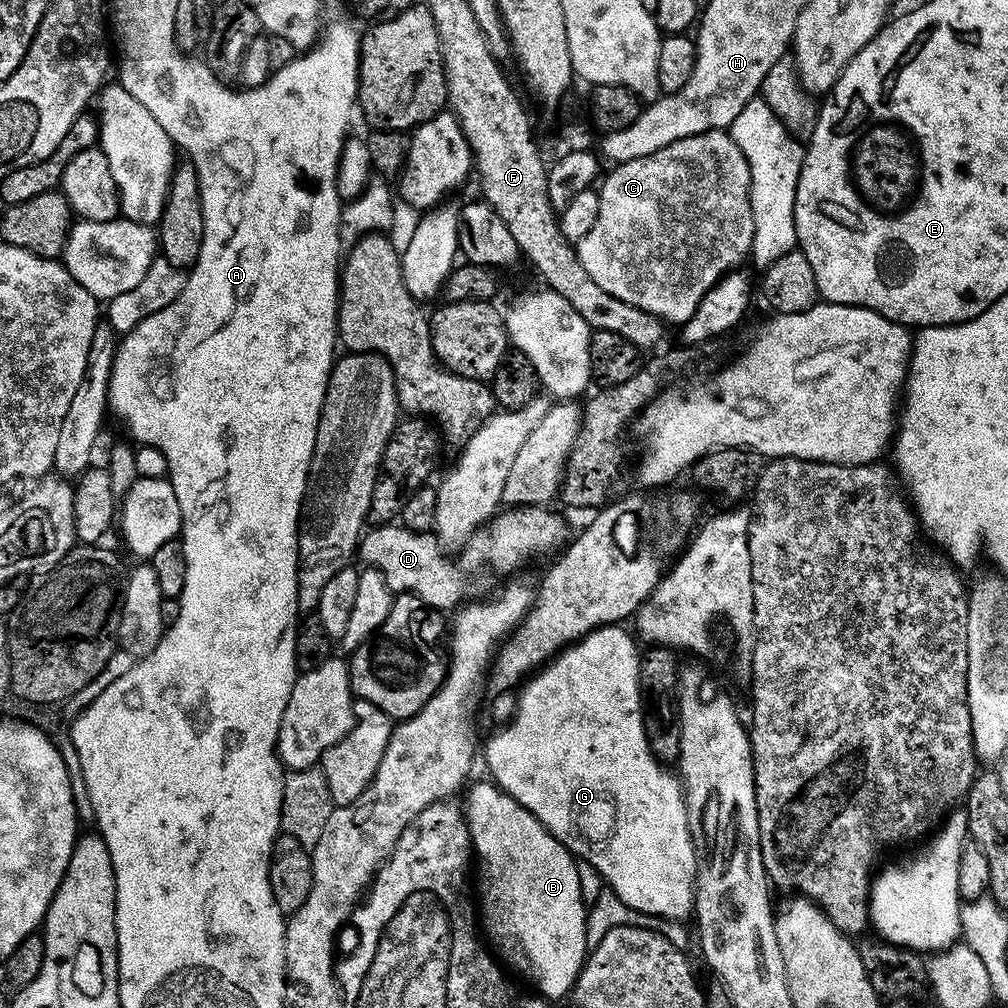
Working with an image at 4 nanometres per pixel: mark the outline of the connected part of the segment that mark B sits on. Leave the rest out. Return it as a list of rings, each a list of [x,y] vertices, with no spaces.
[[[485,778],[486,780],[480,780],[477,782],[476,785],[473,786],[472,789],[468,792],[468,808],[466,804],[466,819],[468,821],[468,833],[470,834],[470,838],[472,839],[472,851],[474,853],[474,860],[475,863],[480,863],[480,900],[478,896],[478,916],[479,919],[482,921],[482,928],[483,931],[486,933],[488,931],[488,936],[492,940],[496,940],[496,948],[498,951],[501,952],[502,955],[505,956],[506,959],[509,960],[510,963],[513,964],[514,967],[517,968],[518,971],[521,972],[522,975],[525,976],[526,979],[529,980],[531,987],[535,989],[539,995],[543,996],[545,1000],[549,1002],[555,1002],[556,999],[559,998],[559,996],[564,996],[567,994],[568,991],[571,990],[572,987],[577,987],[578,981],[581,979],[582,976],[582,969],[584,967],[584,962],[586,959],[586,953],[588,952],[587,944],[586,944],[586,926],[587,922],[585,920],[586,915],[586,902],[584,904],[584,896],[582,893],[580,893],[580,872],[578,869],[576,869],[577,861],[574,859],[571,852],[568,851],[567,848],[564,847],[564,845],[558,843],[555,838],[551,836],[550,833],[548,833],[543,826],[538,822],[538,818],[534,818],[534,814],[530,814],[530,810],[526,810],[521,804],[518,803],[517,800],[515,800],[514,797],[511,796],[508,792],[504,791],[503,788],[497,786],[491,779]]]

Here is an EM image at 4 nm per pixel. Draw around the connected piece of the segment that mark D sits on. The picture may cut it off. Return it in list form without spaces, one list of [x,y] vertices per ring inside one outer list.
[[[512,506],[504,511],[492,516],[487,526],[477,528],[460,548],[457,564],[440,556],[442,547],[435,535],[412,532],[396,522],[369,527],[358,541],[358,556],[365,560],[365,565],[380,572],[391,593],[417,596],[432,610],[452,610],[465,599],[463,596],[471,590],[472,580],[495,572],[512,572],[531,556],[563,549],[569,539],[563,518],[556,512],[548,512],[552,510],[547,507]]]

